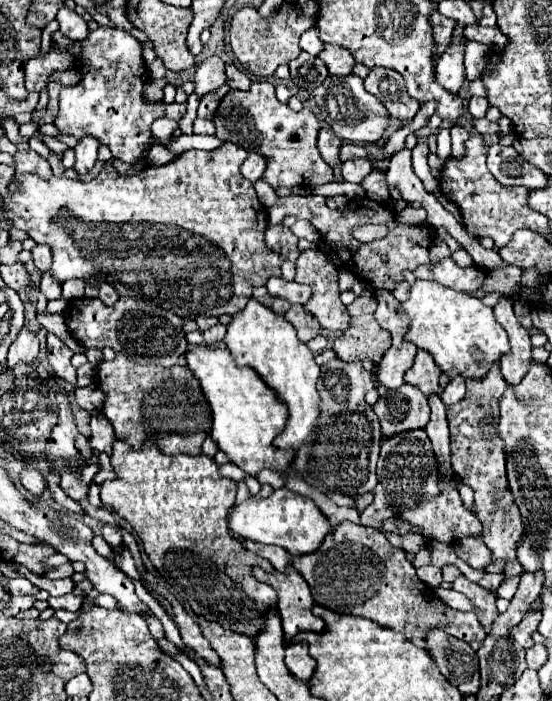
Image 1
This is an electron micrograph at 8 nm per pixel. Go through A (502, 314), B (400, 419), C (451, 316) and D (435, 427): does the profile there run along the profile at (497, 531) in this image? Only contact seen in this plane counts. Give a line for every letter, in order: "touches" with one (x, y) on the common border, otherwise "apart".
A: touches (502, 374)
B: apart
C: touches (485, 375)
D: touches (449, 439)

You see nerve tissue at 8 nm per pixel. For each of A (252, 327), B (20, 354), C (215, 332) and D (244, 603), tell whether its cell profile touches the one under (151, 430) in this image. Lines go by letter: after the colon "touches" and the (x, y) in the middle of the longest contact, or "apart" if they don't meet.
A: apart
B: apart
C: apart
D: touches (158, 447)

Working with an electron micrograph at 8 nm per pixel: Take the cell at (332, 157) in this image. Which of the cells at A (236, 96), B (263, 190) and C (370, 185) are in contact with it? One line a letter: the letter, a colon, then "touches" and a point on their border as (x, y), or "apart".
A: touches (319, 151)
B: apart
C: apart

